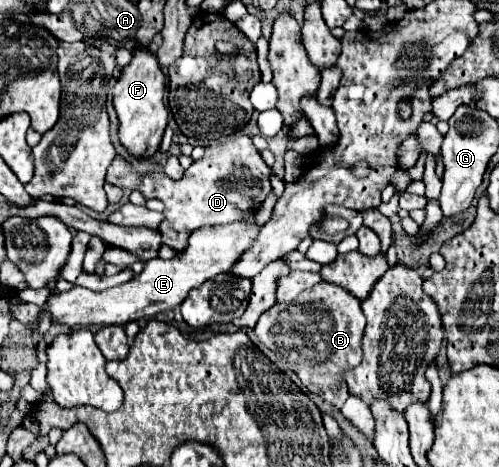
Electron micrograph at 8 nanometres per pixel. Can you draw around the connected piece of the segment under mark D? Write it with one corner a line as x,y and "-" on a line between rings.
241,135
229,143
207,145
205,155
193,161
179,181
167,177
163,165
159,163
155,165
153,173
139,175
135,169
127,169
127,159
119,155
107,169
107,181
121,189
137,189
145,195
145,199
161,199
165,203
165,219
161,221
159,233
163,237
163,243
177,251
185,249
187,239
195,229
239,219
251,205
259,201
263,203
267,193
271,191
269,169
251,143
251,137
247,135

